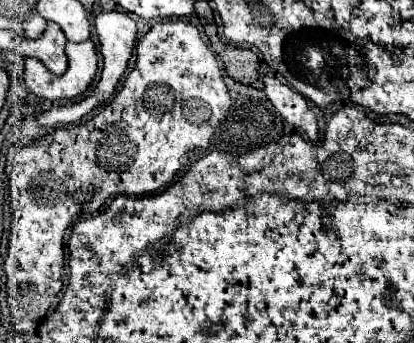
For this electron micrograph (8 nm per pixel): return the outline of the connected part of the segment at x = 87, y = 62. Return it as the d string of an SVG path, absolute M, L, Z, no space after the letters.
M83 41L83 43L67 42L65 53L68 57L68 68L65 75L57 77L51 75L51 71L47 71L47 67L43 67L43 63L39 59L25 59L25 73L23 73L23 81L25 87L35 93L37 97L49 99L49 101L61 101L61 99L75 99L79 95L83 95L87 91L87 87L91 85L91 81L95 79L97 73L97 53L95 53L95 45L93 41Z

